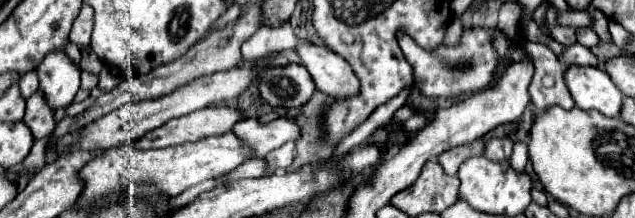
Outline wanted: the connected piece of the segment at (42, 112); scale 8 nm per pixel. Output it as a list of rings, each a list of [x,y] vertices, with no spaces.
[[[41,91],[33,93],[27,99],[27,109],[25,109],[25,125],[33,131],[35,139],[41,139],[49,133],[53,133],[55,129],[55,117],[53,117],[55,109],[49,109],[49,103],[45,101],[45,97],[41,97]]]

